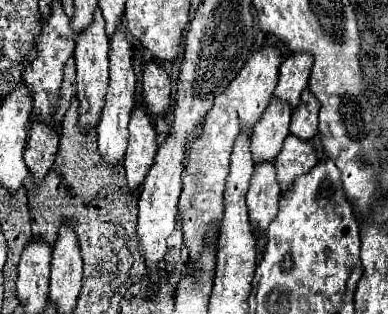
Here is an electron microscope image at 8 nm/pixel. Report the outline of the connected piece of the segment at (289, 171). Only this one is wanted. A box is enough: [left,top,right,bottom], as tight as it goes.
[276,134,316,192]

